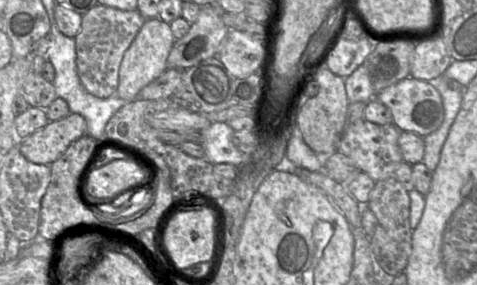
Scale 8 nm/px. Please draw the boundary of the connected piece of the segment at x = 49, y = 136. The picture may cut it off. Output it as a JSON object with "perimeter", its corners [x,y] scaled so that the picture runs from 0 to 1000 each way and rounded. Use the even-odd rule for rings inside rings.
{"perimeter":[[[147,396],[126,421],[103,425],[90,449],[40,491],[40,526],[61,568],[105,579],[149,502],[178,470],[178,414],[168,400]]]}

